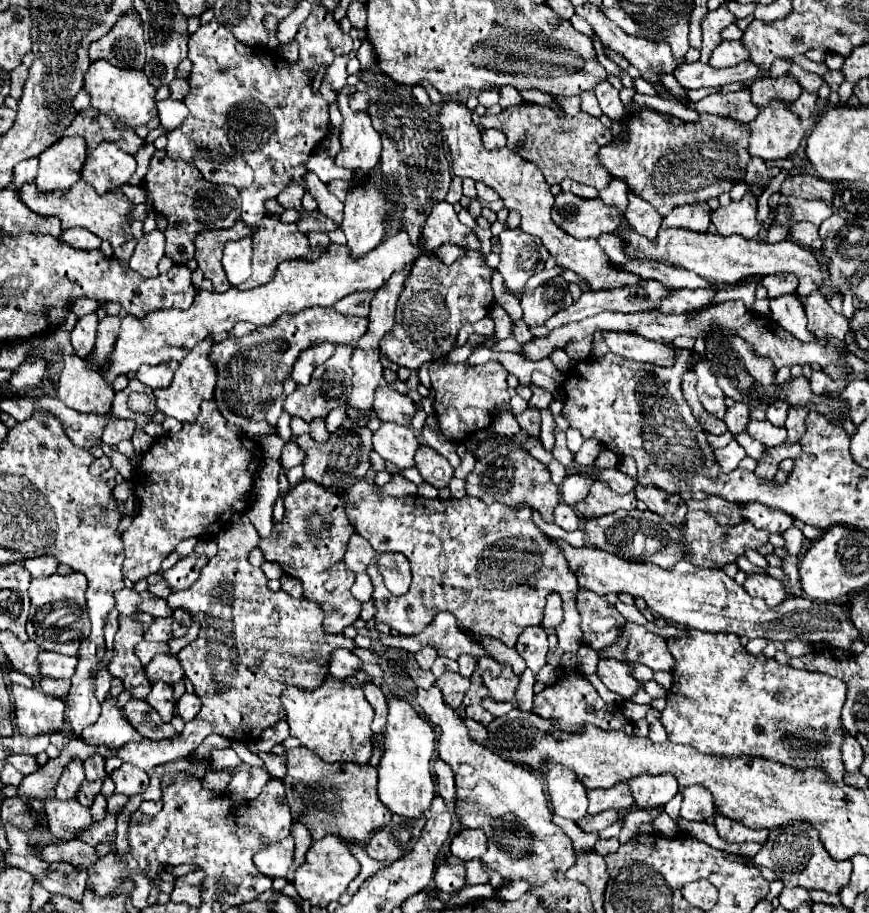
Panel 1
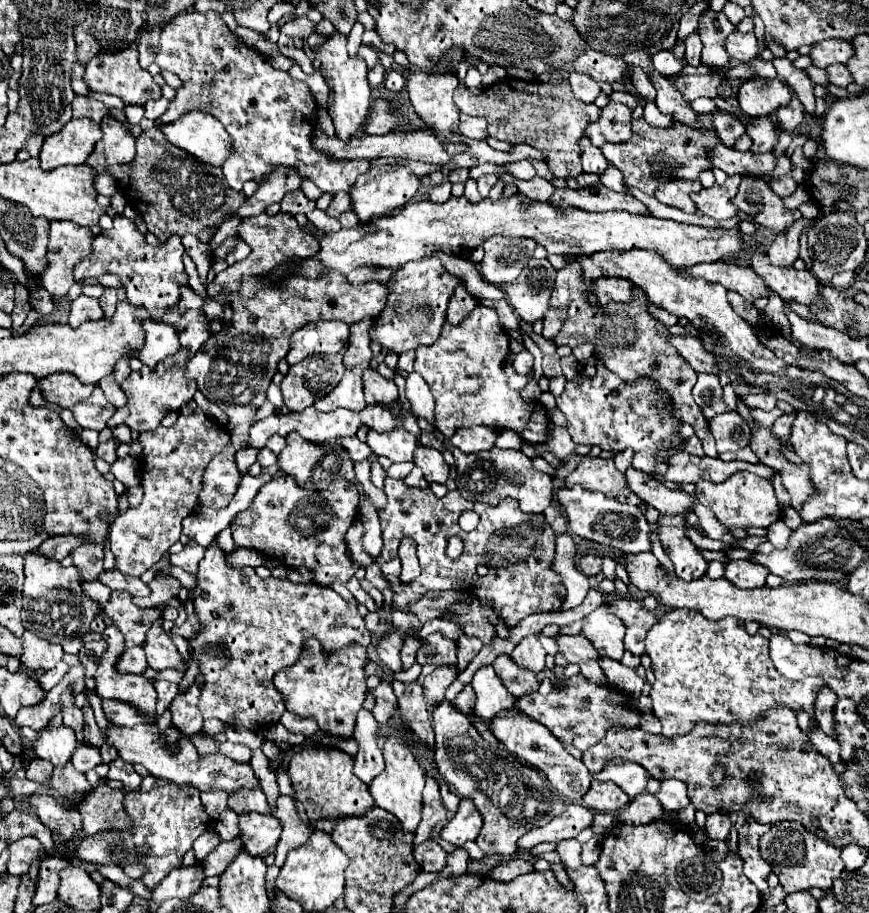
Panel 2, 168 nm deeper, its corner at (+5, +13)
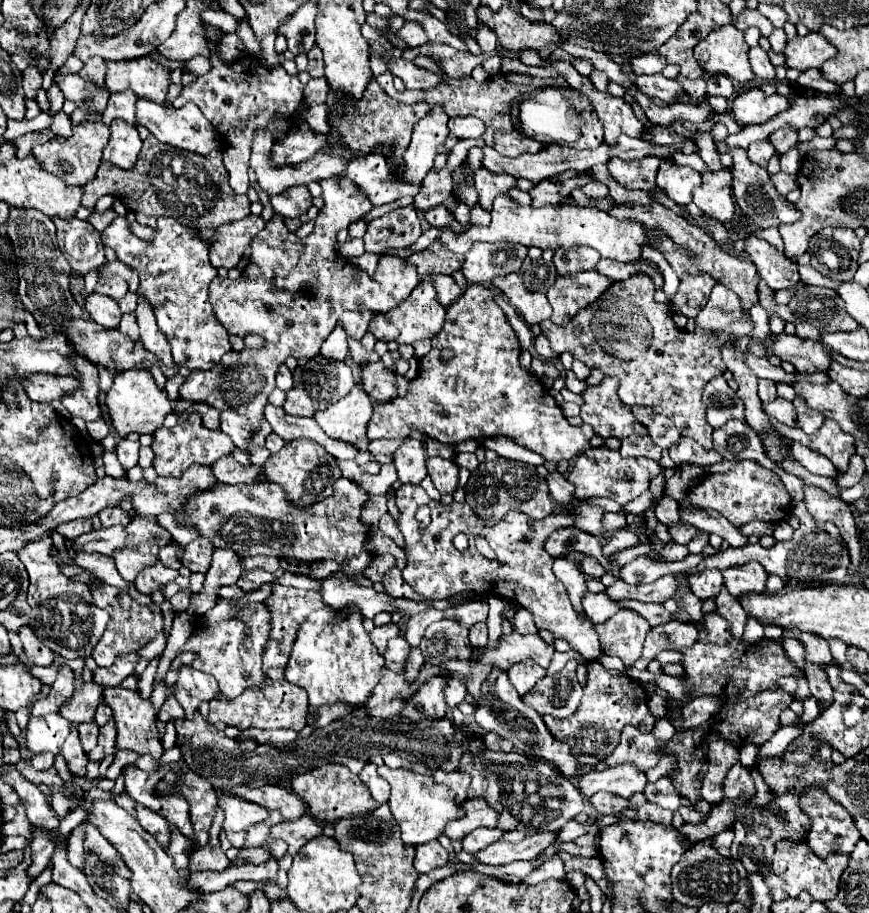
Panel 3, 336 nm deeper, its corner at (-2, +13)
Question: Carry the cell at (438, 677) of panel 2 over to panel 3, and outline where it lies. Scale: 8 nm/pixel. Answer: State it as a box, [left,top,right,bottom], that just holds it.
[402,678,446,720]

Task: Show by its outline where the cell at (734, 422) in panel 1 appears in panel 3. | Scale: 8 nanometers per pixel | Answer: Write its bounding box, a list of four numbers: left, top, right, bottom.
[714,420,774,468]

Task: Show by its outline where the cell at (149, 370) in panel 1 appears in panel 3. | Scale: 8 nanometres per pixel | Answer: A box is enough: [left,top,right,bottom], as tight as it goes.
[136,298,174,366]

